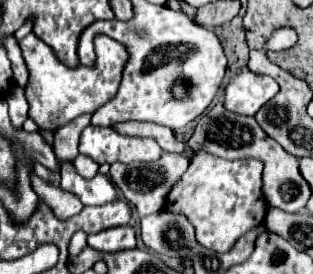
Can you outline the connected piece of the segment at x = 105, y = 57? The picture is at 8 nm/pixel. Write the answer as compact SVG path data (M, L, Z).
M33 33L21 39L19 47L23 51L23 59L29 69L29 83L25 87L25 95L29 101L29 117L39 125L39 129L49 129L49 131L67 125L79 115L95 113L97 107L112 99L119 88L121 73L125 69L127 55L129 55L123 43L107 35L95 37L97 59L91 67L85 65L77 65L73 69L67 67L57 59L55 51Z

